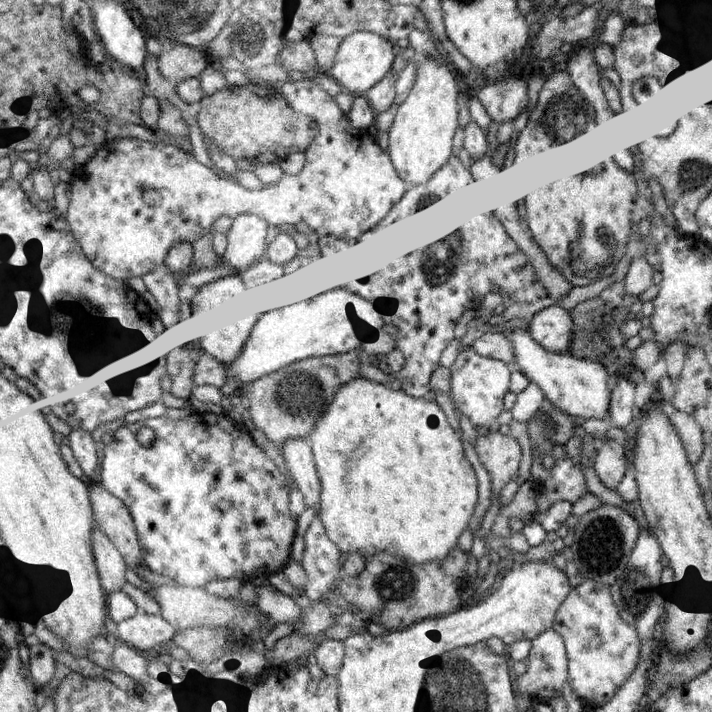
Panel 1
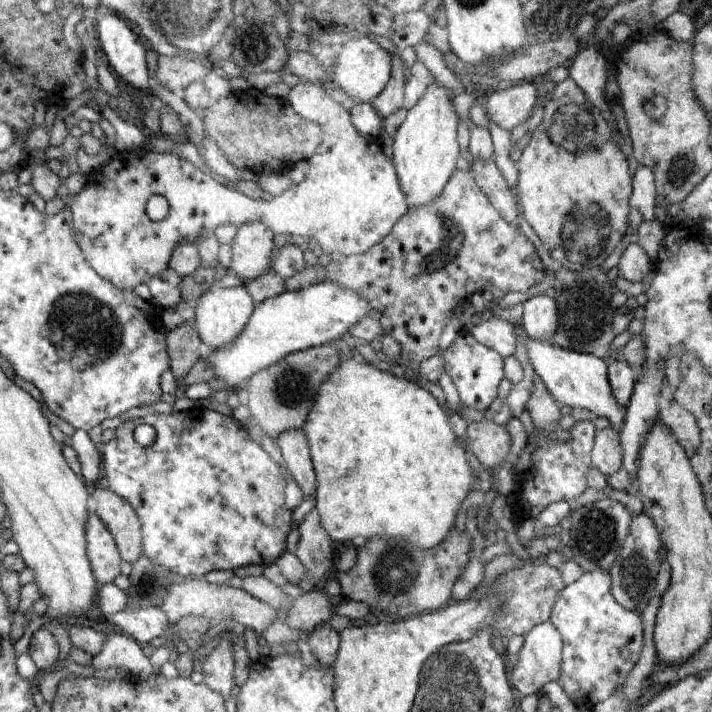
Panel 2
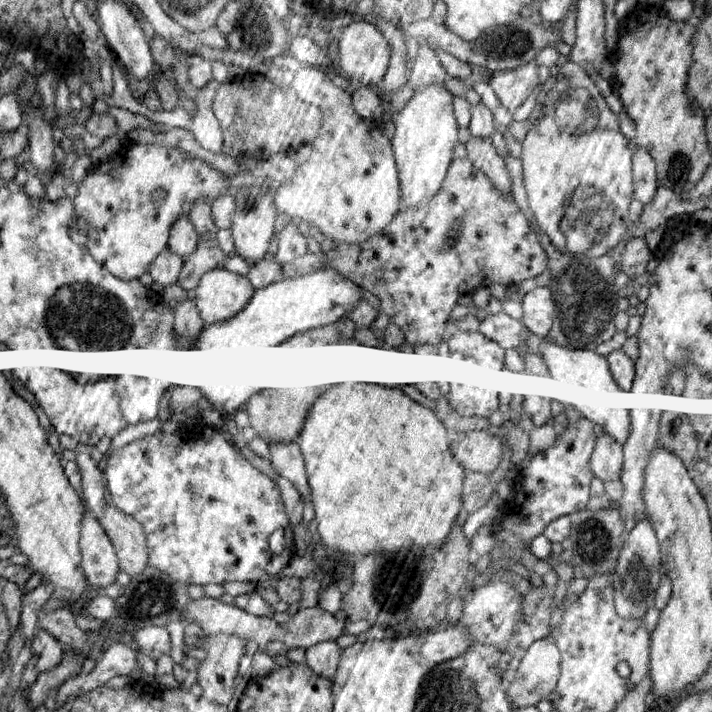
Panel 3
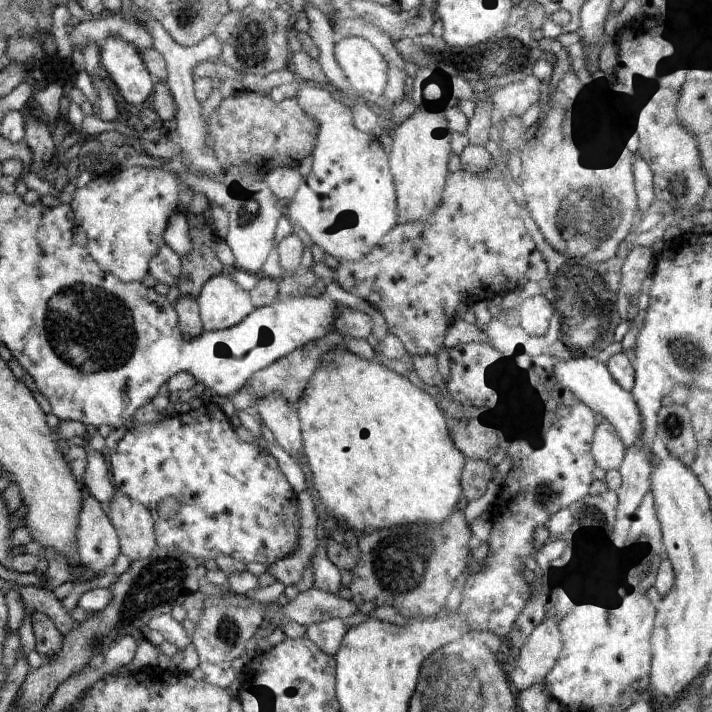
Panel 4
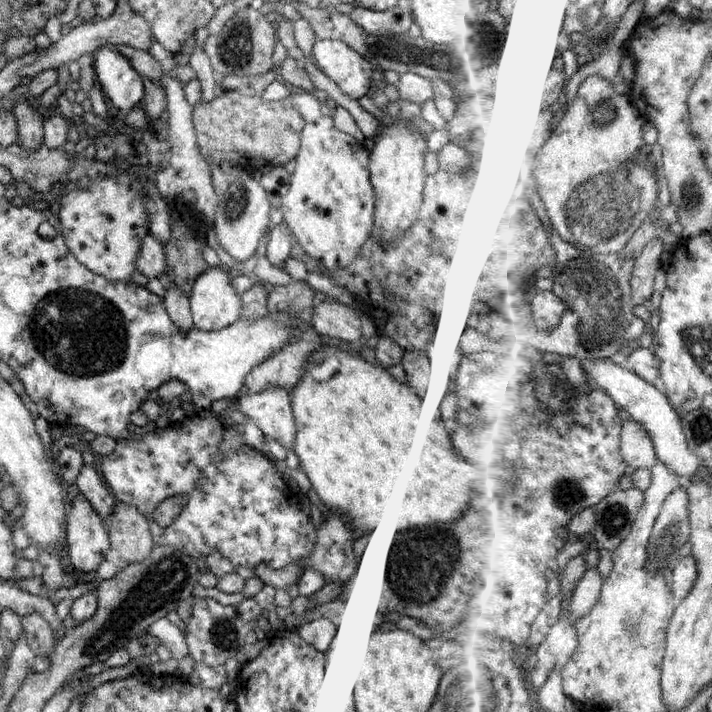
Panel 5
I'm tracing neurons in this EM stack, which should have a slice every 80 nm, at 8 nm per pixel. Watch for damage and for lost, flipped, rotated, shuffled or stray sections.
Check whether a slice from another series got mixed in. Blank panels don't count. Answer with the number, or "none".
none

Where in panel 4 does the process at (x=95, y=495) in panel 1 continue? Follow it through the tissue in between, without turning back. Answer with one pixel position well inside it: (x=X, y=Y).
(x=136, y=525)

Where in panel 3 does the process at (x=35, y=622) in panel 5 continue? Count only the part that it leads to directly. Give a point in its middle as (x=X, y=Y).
(x=48, y=652)

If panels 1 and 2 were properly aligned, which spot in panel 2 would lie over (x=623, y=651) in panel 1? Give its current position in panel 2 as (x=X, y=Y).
(x=619, y=643)

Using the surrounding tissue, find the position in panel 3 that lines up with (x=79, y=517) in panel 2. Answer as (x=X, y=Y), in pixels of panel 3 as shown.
(x=78, y=530)

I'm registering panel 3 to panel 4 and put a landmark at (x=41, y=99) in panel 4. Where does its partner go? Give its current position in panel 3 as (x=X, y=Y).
(x=42, y=77)

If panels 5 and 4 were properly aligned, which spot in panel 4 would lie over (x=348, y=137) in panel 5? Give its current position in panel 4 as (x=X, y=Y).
(x=366, y=135)

